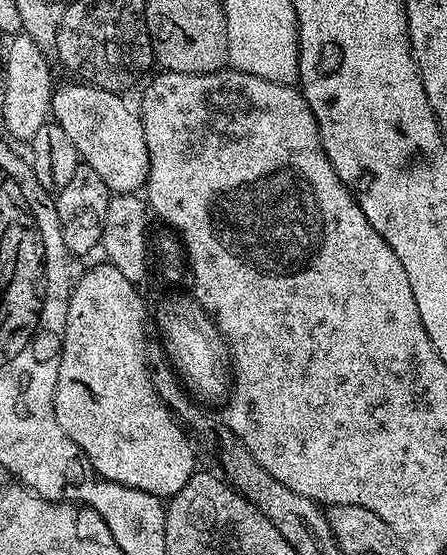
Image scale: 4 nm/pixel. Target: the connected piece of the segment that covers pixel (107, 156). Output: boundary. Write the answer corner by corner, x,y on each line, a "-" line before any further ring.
62,85
50,94
50,111
56,122
72,139
79,158
100,174
111,194
138,193
148,175
148,143
144,143
141,116
126,106
126,97
98,89
94,85

